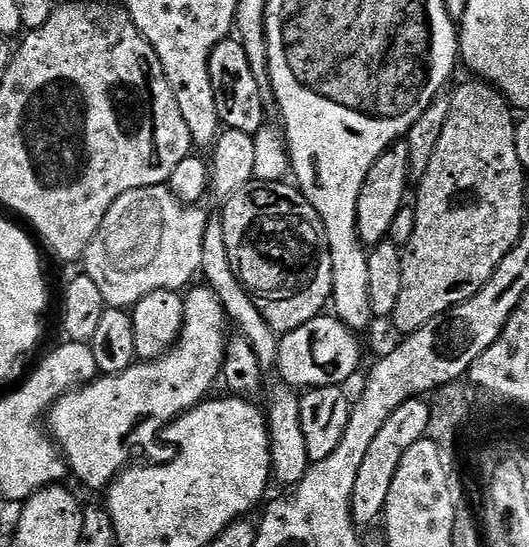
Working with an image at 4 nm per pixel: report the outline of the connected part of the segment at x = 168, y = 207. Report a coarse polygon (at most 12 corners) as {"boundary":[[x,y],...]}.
{"boundary":[[165,185],[115,199],[84,276],[128,310],[200,274],[210,214]]}

